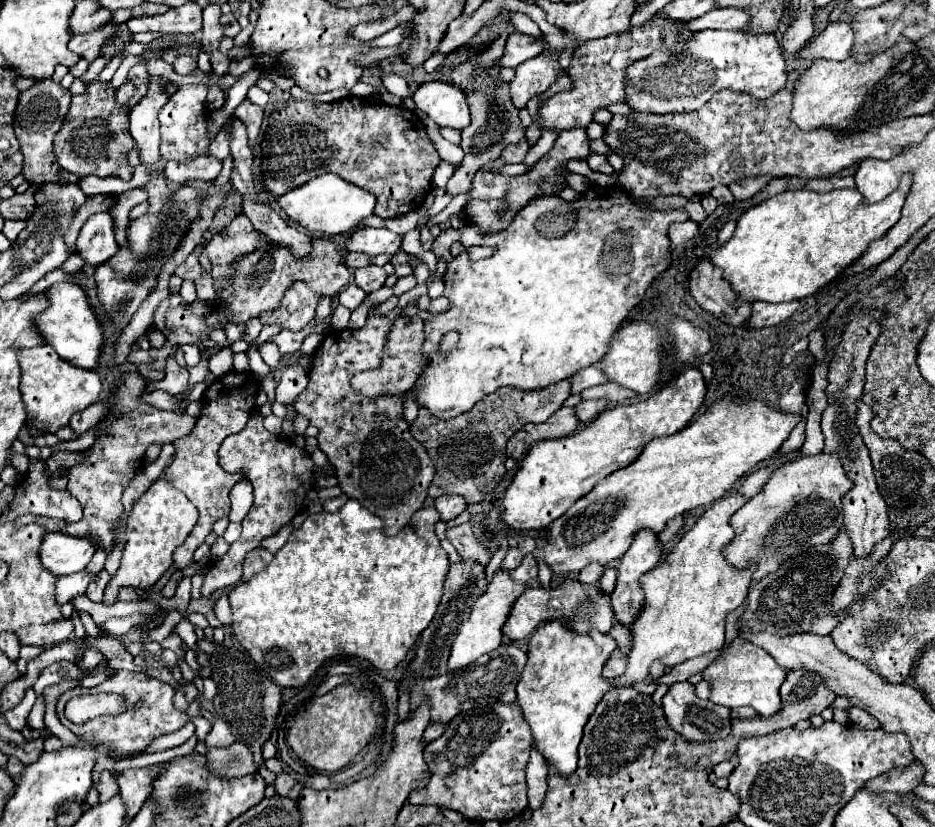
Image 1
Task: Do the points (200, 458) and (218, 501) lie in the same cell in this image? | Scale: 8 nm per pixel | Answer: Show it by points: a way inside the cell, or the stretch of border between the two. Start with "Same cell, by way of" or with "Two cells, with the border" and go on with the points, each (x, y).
Same cell, by way of (213, 477)

